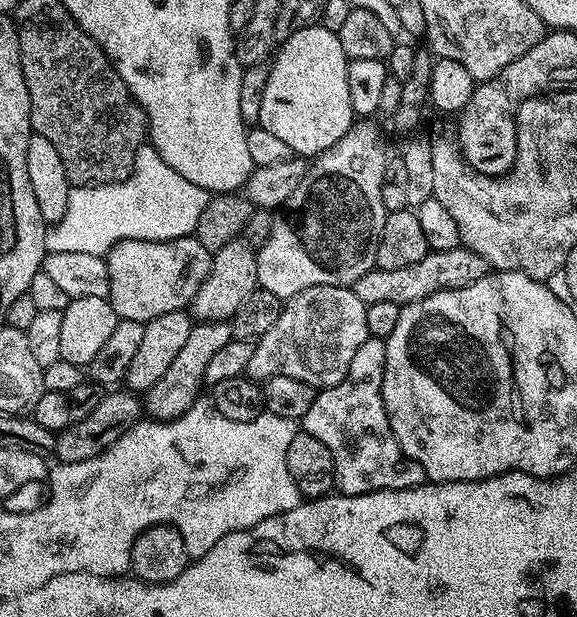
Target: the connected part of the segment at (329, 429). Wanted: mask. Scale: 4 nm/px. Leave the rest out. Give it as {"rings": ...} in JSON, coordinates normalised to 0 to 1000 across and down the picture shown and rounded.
{"rings":[[[638,546],[614,583],[607,583],[600,609],[586,622],[560,627],[523,681],[525,702],[558,713],[572,726],[572,739],[579,739],[581,793],[588,799],[640,801],[737,786],[731,752],[700,737],[676,694],[662,648],[667,596],[667,549]]]}

